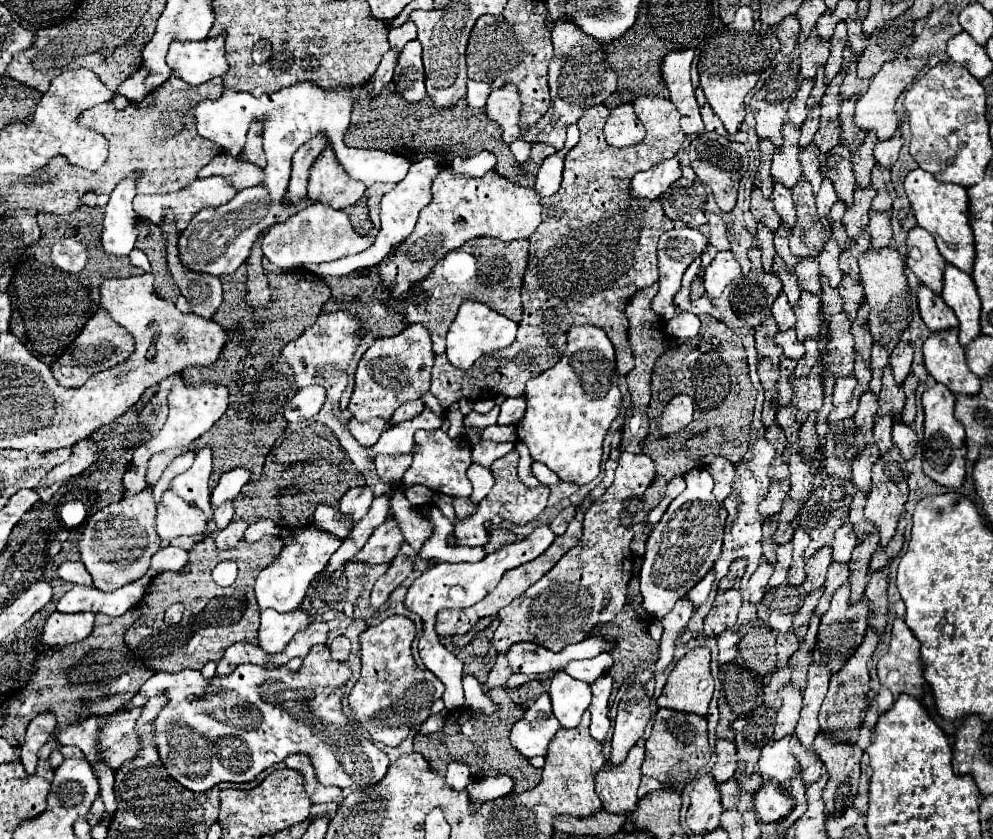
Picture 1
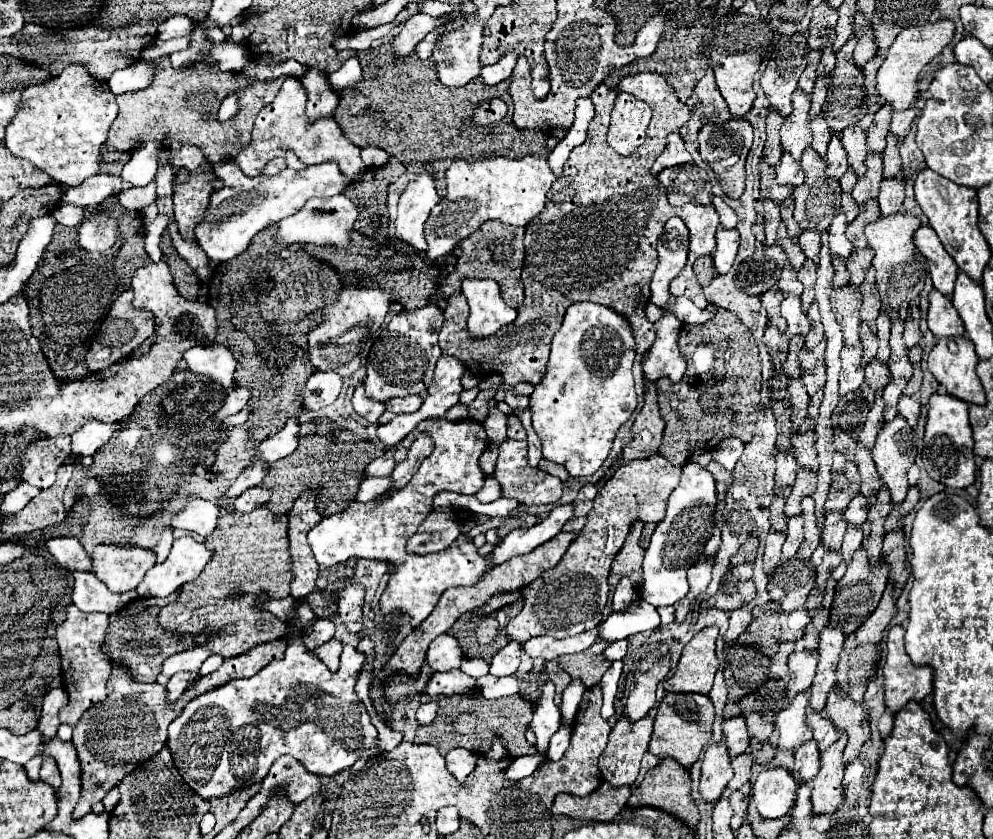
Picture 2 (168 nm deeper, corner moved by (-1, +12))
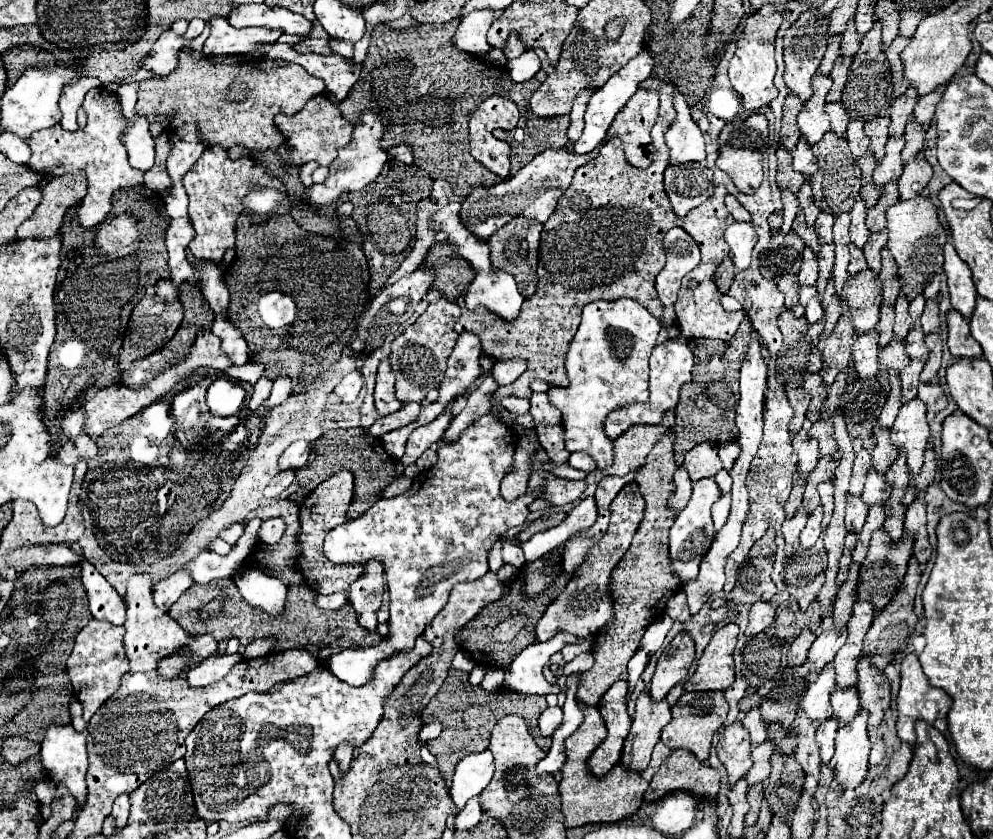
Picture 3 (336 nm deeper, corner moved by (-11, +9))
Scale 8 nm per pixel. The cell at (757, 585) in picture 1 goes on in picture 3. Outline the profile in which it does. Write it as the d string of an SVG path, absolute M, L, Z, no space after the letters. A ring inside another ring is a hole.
M801 507L793 517L789 517L785 523L783 523L783 535L785 535L785 553L787 555L793 555L797 549L799 549L799 533L801 533L801 529L805 527L805 523L807 523L807 517L809 517L809 513Z

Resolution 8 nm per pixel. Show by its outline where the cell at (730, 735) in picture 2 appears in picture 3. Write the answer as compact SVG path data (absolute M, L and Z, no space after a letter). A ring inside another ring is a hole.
M759 707L751 709L745 719L743 719L743 725L747 727L747 731L751 733L751 741L753 745L761 745L763 741L767 741L767 721L761 717L761 711Z

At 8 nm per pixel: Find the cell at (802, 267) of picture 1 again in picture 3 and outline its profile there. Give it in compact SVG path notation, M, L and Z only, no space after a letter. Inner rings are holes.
M819 213L819 217L817 217L817 221L815 221L815 231L819 233L819 239L821 241L833 241L833 221L835 221L835 217L831 215L831 213Z

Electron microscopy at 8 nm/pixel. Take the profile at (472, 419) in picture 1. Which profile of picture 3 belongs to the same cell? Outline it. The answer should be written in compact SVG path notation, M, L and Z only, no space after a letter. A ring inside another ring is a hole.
M547 393L531 395L531 415L535 419L535 425L549 425L561 421L561 413L551 405Z

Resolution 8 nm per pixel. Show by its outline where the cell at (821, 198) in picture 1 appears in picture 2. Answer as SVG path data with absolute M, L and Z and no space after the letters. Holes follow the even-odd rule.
M833 134L831 142L829 142L829 148L827 148L827 168L825 168L825 174L829 178L833 178L833 180L839 180L845 172L847 172L847 154L841 148L839 134Z

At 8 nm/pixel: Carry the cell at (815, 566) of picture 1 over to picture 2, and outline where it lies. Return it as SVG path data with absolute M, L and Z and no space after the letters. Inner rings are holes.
M829 514L829 516L825 516L821 544L823 544L827 550L837 552L839 546L841 546L841 542L843 542L845 530L847 530L847 522L843 520L843 514Z

